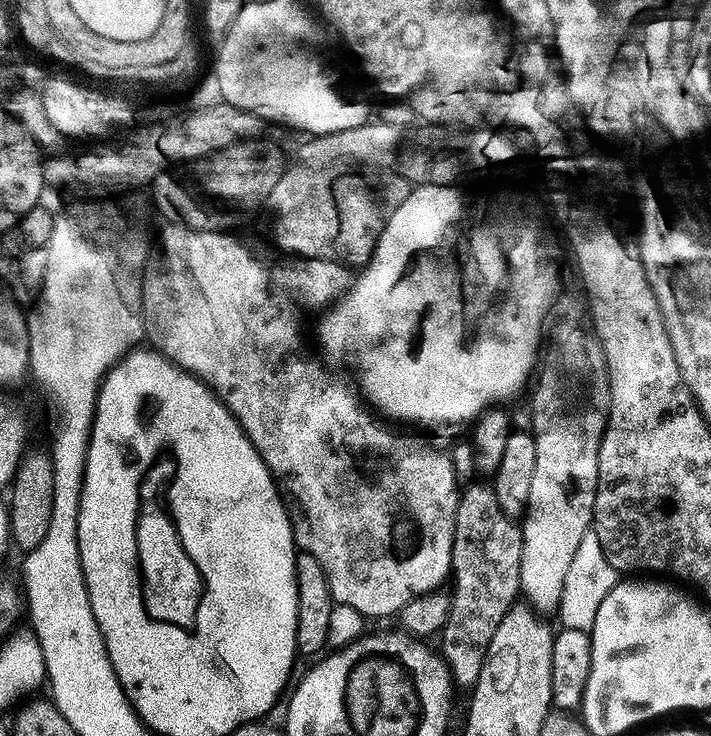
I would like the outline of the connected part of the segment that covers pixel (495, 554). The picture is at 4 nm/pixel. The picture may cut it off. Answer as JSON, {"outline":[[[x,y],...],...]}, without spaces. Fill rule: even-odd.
{"outline":[[[491,483],[467,485],[468,489],[460,492],[460,501],[456,507],[454,518],[454,542],[452,543],[452,570],[450,580],[451,604],[449,617],[439,637],[439,651],[442,653],[448,668],[452,672],[453,681],[464,690],[471,689],[478,682],[478,674],[484,665],[484,659],[490,646],[490,638],[494,638],[494,630],[498,630],[498,622],[517,603],[520,591],[520,563],[522,562],[521,525],[513,517],[507,516],[496,497],[496,489]]]}

